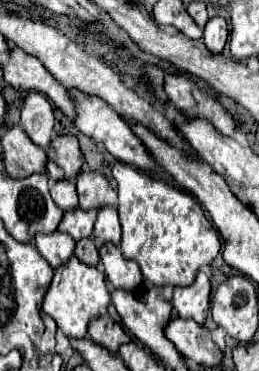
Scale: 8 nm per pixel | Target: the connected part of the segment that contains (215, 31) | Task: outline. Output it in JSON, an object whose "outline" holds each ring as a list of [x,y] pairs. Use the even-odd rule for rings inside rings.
{"outline":[[[212,17],[204,27],[202,41],[212,53],[222,53],[228,41],[228,23],[222,17]]]}

